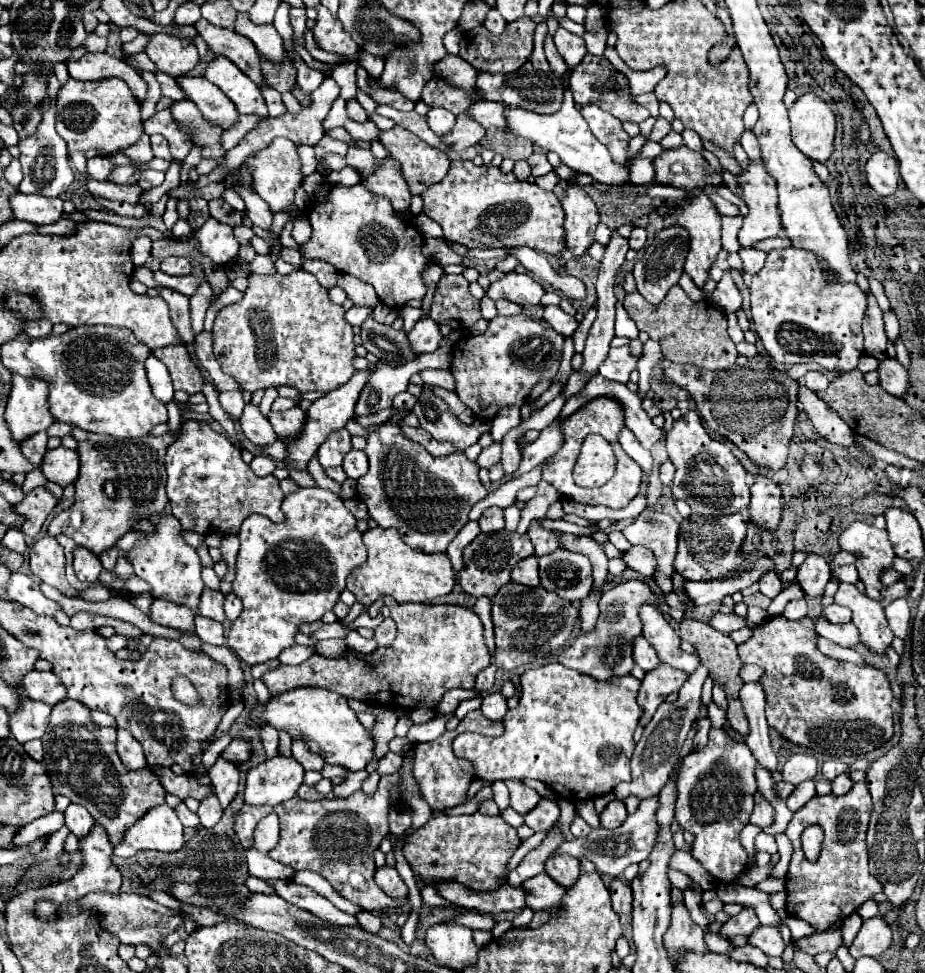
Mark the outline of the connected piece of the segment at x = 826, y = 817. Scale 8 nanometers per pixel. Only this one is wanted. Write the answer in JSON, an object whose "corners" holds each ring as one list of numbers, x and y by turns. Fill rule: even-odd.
{"corners":[[856,783,846,795,816,795,810,799,802,809,798,809,788,823,786,835,794,845,790,869,786,873,786,911,798,919,804,919,814,927,816,933,822,933,832,923,846,919,852,915,864,901,872,899,874,895,882,893,880,883,868,873,868,851,866,851,866,829,868,829,868,815,872,811,872,801,868,795,866,783],[802,823,814,823,822,825,824,829,824,843,822,853,816,863,806,861,802,847,800,847,800,835,802,835]]}

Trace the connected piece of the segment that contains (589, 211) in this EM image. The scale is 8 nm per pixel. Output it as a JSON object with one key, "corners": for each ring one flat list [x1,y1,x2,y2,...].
{"corners":[[570,179,570,189,566,191,566,197,562,199,562,207,566,211,564,243,574,257,580,257,594,243,594,229,598,225,598,209,592,203,592,199,580,187,572,183,574,179]]}

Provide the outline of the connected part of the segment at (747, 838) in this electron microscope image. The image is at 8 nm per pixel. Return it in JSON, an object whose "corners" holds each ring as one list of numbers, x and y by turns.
{"corners":[[746,825,744,829,742,829,742,835,740,835,740,843,742,843,742,847,746,849,746,853,748,853,748,859,752,859,752,855,754,855,754,837,760,833,760,829,756,827,756,825]]}

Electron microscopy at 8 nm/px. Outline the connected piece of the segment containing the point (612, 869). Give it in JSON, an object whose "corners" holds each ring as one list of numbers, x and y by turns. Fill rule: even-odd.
{"corners":[[656,797,652,799,644,799,638,807,638,811,634,815,628,815,626,821,618,827,618,829,604,829,604,827,598,827,598,829,592,829,586,837,576,837,572,841,564,841,558,849,552,851,552,855,558,855,558,853,566,853,566,855,572,855,572,857,588,857,594,865,596,865,596,871,598,873,604,873,604,875,610,875,610,877,618,877,628,865,632,863,640,863,644,861,652,847,654,847,654,839,656,839,656,831,658,831,658,823,654,819,654,811,656,811]]}

